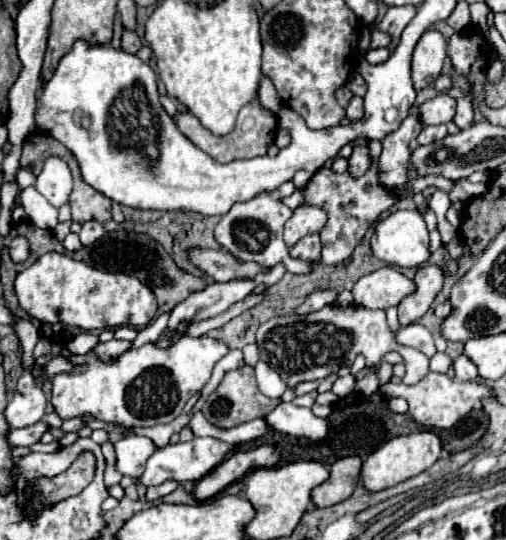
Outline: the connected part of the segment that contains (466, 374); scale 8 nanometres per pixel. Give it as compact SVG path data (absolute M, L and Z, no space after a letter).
M459 355L455 361L453 361L453 369L455 369L455 377L459 381L475 381L479 375L477 375L477 367L473 365L473 361L469 361L469 357L465 355Z

